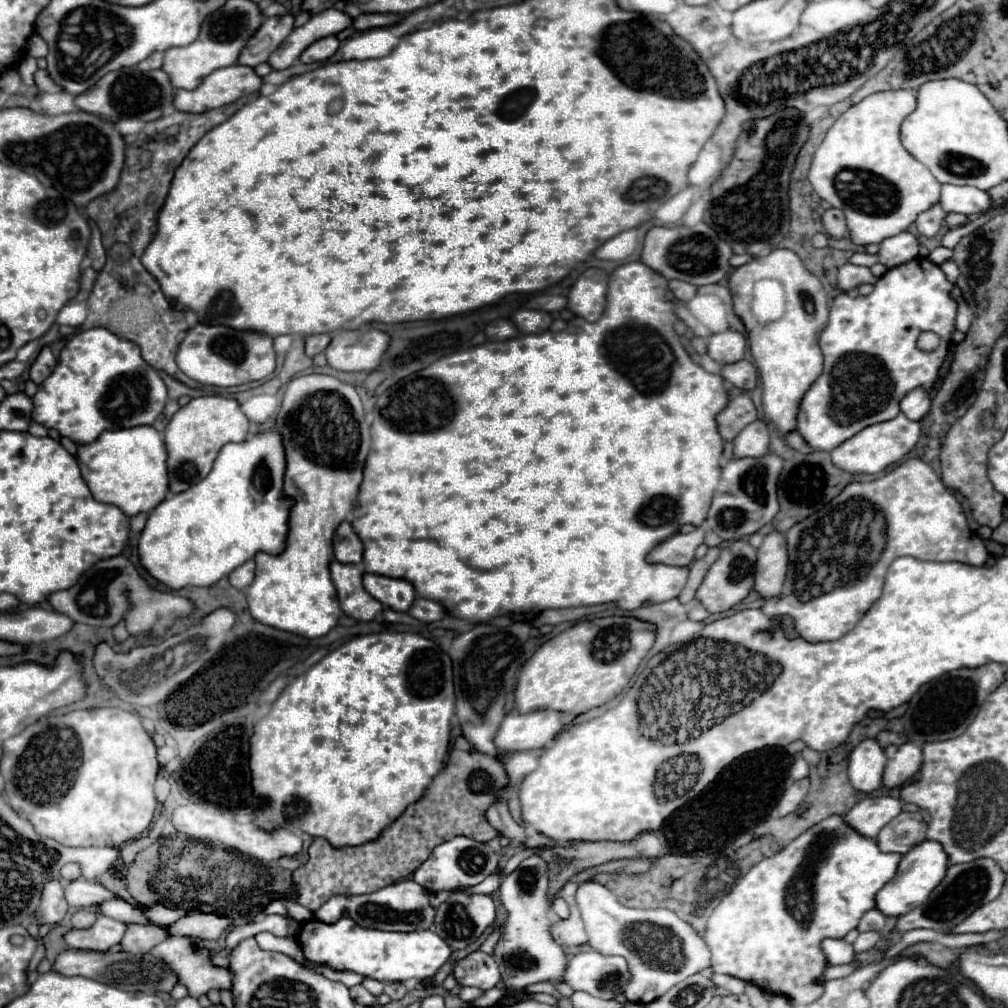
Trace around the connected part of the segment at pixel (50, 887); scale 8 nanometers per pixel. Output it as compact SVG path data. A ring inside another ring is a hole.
M49 881L45 883L45 889L43 889L43 899L41 899L41 907L37 911L37 917L39 917L39 923L51 923L51 925L57 925L65 919L67 915L67 899L63 895L63 887L59 881Z

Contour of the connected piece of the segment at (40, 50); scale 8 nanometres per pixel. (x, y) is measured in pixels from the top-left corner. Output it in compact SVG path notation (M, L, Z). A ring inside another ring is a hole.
M31 35L31 39L29 39L29 47L27 47L27 53L31 55L31 57L35 57L35 59L39 59L39 57L45 57L47 53L49 53L49 45L47 45L47 41L41 37L41 35Z

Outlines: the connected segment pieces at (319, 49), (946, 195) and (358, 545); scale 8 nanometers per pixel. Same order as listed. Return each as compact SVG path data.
M323 37L323 39L319 39L319 41L315 41L313 45L309 45L303 53L301 53L301 57L299 57L299 61L301 63L315 63L315 61L325 61L325 59L329 59L335 51L337 51L337 47L339 47L339 41L337 41L337 37Z
M943 185L941 187L941 205L945 213L957 211L965 215L983 213L991 207L989 195L975 187L959 187L959 185Z
M343 521L337 527L337 531L335 531L335 537L333 537L333 555L335 555L335 561L339 561L343 565L357 565L357 563L361 563L363 543L353 533L349 521Z

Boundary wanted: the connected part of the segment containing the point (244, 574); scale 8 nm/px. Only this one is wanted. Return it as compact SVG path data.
M249 559L229 573L229 583L235 589L245 589L253 581L253 577L255 577L255 561Z

